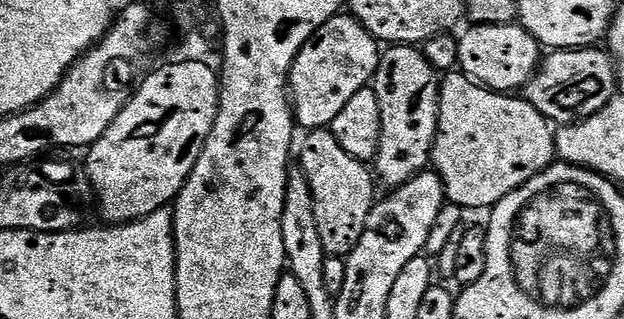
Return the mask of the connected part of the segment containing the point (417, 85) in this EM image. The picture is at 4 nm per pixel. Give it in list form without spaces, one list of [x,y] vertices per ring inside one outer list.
[[[393,45],[383,50],[370,87],[378,95],[378,111],[382,115],[380,146],[376,152],[374,173],[381,182],[384,180],[388,187],[405,185],[429,168],[436,131],[440,127],[440,83],[438,70],[428,62],[423,48],[415,45]]]

